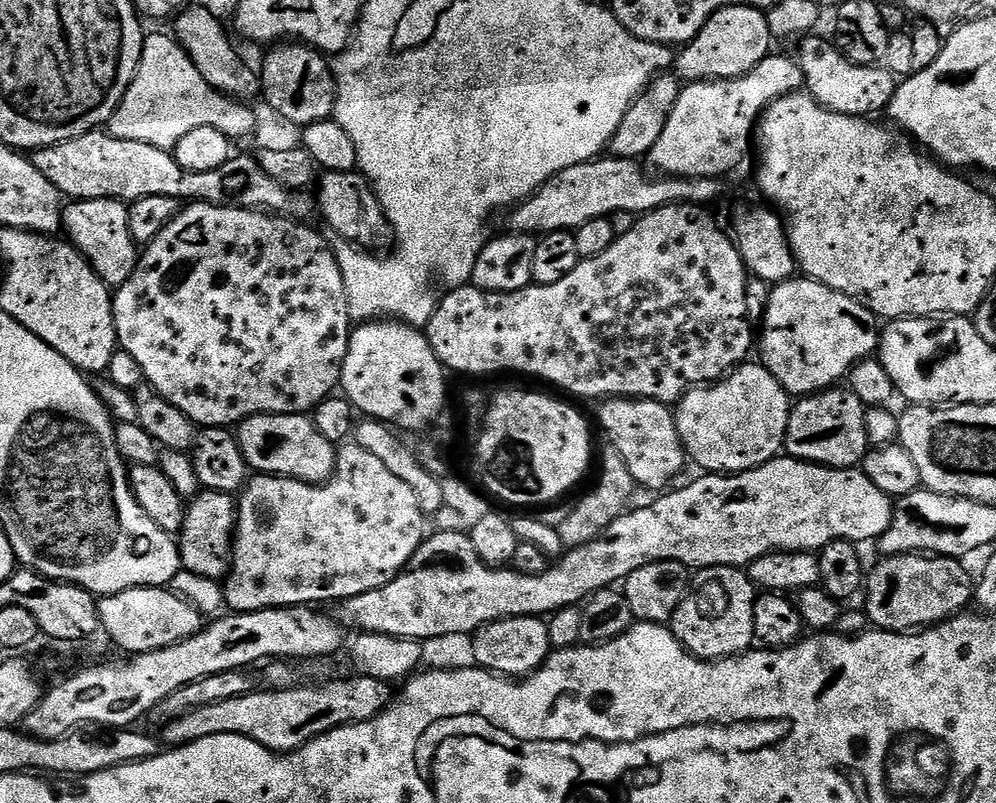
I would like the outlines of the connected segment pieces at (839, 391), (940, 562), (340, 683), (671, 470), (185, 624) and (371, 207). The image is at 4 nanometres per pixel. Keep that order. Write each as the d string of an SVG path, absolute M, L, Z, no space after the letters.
M844 386L825 388L823 392L813 392L810 396L797 399L792 404L792 413L788 416L788 429L784 439L787 455L798 460L808 460L812 464L825 464L827 468L857 467L870 447L866 438L865 411L865 404Z
M907 552L904 556L886 556L877 559L877 564L871 565L870 571L866 576L866 595L863 597L864 608L868 611L868 620L873 629L879 630L881 632L912 632L913 630L923 630L926 628L931 628L937 624L942 623L943 620L951 620L954 616L959 616L965 611L964 608L973 603L973 591L974 591L974 576L967 572L963 568L961 561L959 559L953 558L951 556L934 556L931 554L921 554L919 552Z
M359 674L353 677L353 680L332 680L317 688L297 686L264 692L254 690L245 696L226 698L226 702L214 702L214 706L193 708L186 715L163 725L163 743L179 746L214 734L238 734L266 746L271 752L294 752L330 730L366 722L380 715L392 703L394 688L389 681Z
M621 396L605 399L599 408L600 424L608 435L607 443L626 458L626 466L630 466L630 474L634 474L637 485L641 489L667 489L673 483L671 480L683 470L684 460L686 464L673 409L656 400L627 400Z
M167 587L131 588L113 596L102 596L100 606L100 627L124 654L153 652L166 646L174 646L204 627L206 620L200 611Z
M359 171L355 172L324 172L319 177L318 189L320 188L320 196L318 195L318 212L324 220L341 236L344 240L349 240L349 245L355 246L360 250L384 250L389 243L393 243L392 228L388 225L386 214L382 210L382 206L376 197L376 191L372 189L371 184Z

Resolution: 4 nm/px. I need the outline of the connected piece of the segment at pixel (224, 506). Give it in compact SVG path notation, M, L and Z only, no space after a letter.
M207 490L201 491L187 505L184 524L178 533L183 571L211 580L223 581L227 577L232 571L232 537L236 530L237 507L237 501L229 493Z

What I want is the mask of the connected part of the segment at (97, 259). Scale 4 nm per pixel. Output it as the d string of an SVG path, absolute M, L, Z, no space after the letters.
M110 198L71 201L64 209L62 232L67 243L78 249L109 289L121 288L136 273L140 252L130 234L128 204L125 201Z

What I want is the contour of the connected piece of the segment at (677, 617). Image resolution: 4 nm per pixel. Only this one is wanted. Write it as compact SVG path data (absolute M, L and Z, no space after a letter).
M730 566L699 569L691 577L686 598L674 610L670 621L676 641L697 660L725 660L741 656L753 647L754 602L758 589L747 571Z

